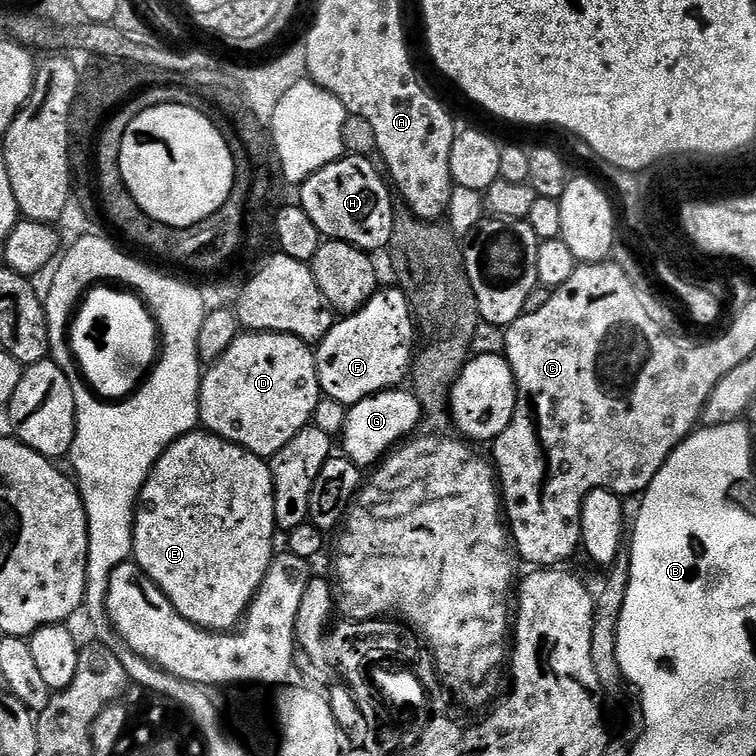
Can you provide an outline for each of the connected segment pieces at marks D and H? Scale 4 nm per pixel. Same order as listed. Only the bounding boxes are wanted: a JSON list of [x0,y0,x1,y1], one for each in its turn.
[[200,331,322,458],[299,154,397,254]]

